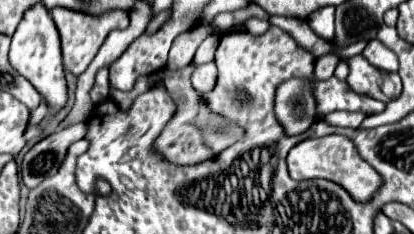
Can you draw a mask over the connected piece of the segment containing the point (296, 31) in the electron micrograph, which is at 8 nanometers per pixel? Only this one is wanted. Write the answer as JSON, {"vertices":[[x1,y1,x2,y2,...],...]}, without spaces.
{"vertices":[[269,16,269,22,273,26,281,26,293,38,317,38,317,34,313,34,313,30,309,28,307,22,299,22,299,20,285,18,285,16]]}

